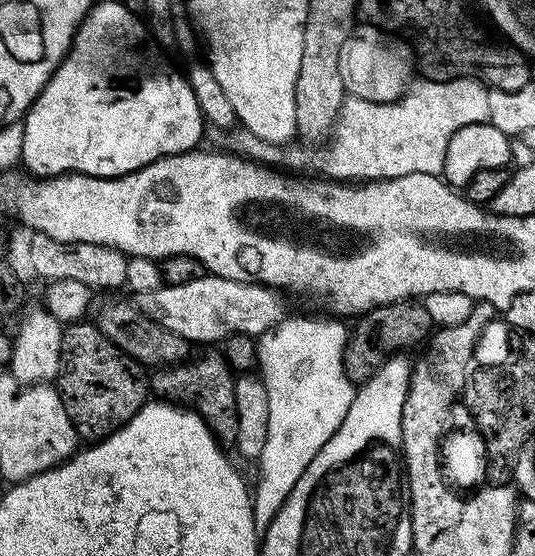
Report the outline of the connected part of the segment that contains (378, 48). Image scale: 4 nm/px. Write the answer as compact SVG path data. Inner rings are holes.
M376 26L361 27L358 27L353 35L347 38L347 42L343 42L343 50L339 50L339 78L343 78L346 93L352 98L363 98L367 102L380 104L400 100L411 83L409 75L414 75L415 72L415 61L409 45Z

